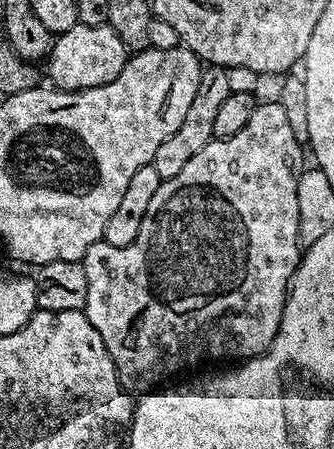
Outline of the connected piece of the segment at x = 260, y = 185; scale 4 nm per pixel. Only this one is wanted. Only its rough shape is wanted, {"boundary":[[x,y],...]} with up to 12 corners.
{"boundary":[[278,102],[81,261],[127,393],[273,342],[304,145]]}

